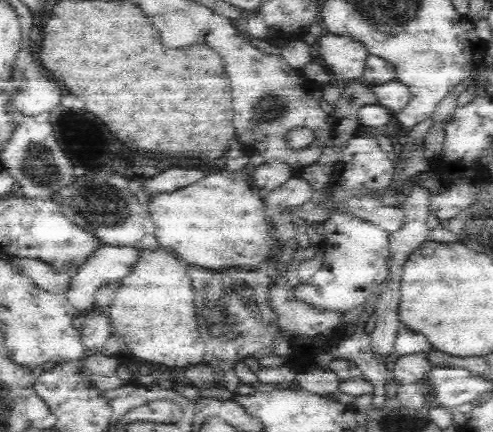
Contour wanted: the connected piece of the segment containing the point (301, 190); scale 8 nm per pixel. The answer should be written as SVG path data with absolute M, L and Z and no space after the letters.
M289 178L283 185L264 192L262 199L265 207L287 209L297 207L312 197L312 185L304 178Z

